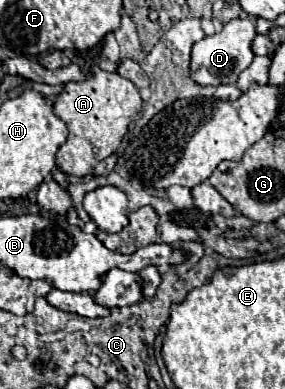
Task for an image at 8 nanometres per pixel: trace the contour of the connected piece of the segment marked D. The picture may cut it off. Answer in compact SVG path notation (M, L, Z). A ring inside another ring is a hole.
M249 16L245 20L235 18L223 26L223 30L215 36L205 36L203 40L193 44L189 74L191 80L199 86L219 86L219 84L235 84L237 76L251 64L253 50L251 40L255 38L255 18Z

